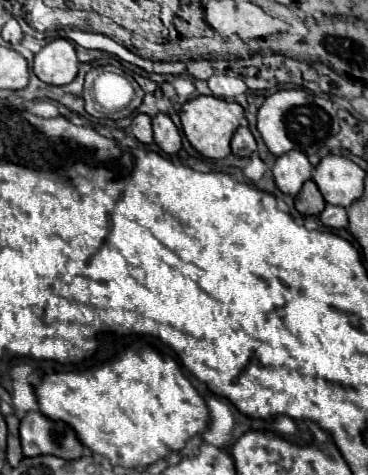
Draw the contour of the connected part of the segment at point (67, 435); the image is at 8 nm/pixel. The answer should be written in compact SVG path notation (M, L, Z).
M28 411L20 421L22 451L26 457L58 455L62 459L80 459L84 445L74 429L64 421L52 421L40 411Z

